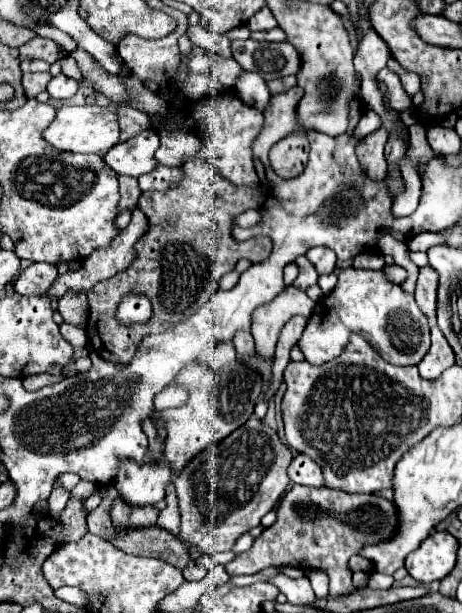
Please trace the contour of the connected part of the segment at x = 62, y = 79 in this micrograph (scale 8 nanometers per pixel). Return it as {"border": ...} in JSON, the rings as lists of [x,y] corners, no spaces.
{"border":[[[65,75],[53,77],[53,79],[49,81],[49,85],[47,85],[49,95],[55,97],[55,99],[67,99],[67,97],[73,97],[73,95],[77,93],[77,89],[79,89],[77,81],[75,81],[75,79],[69,79],[69,77],[65,77]]]}

